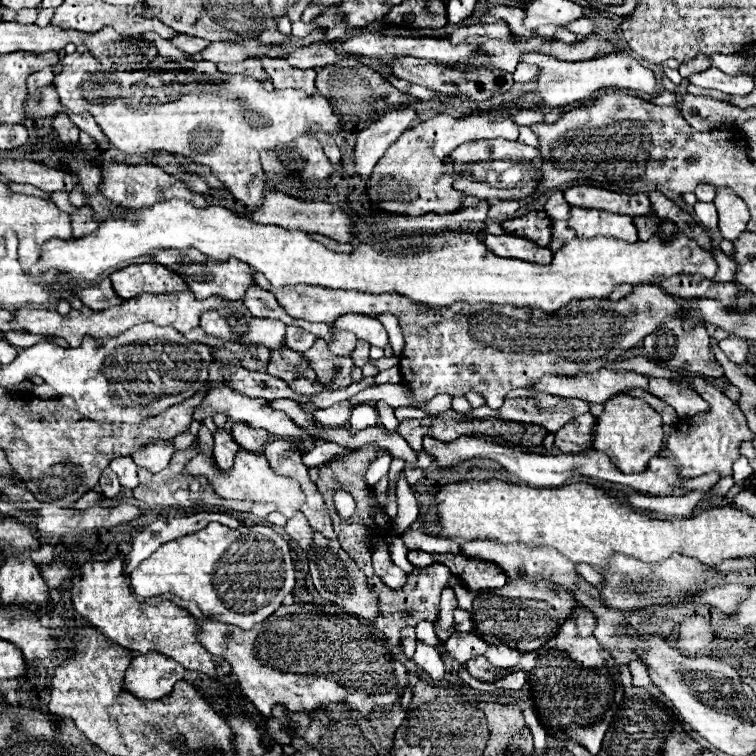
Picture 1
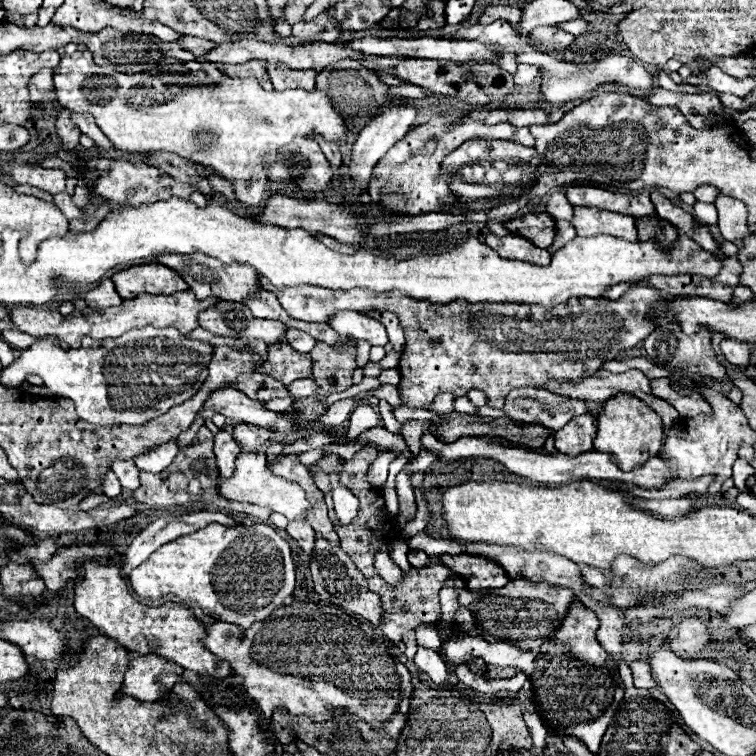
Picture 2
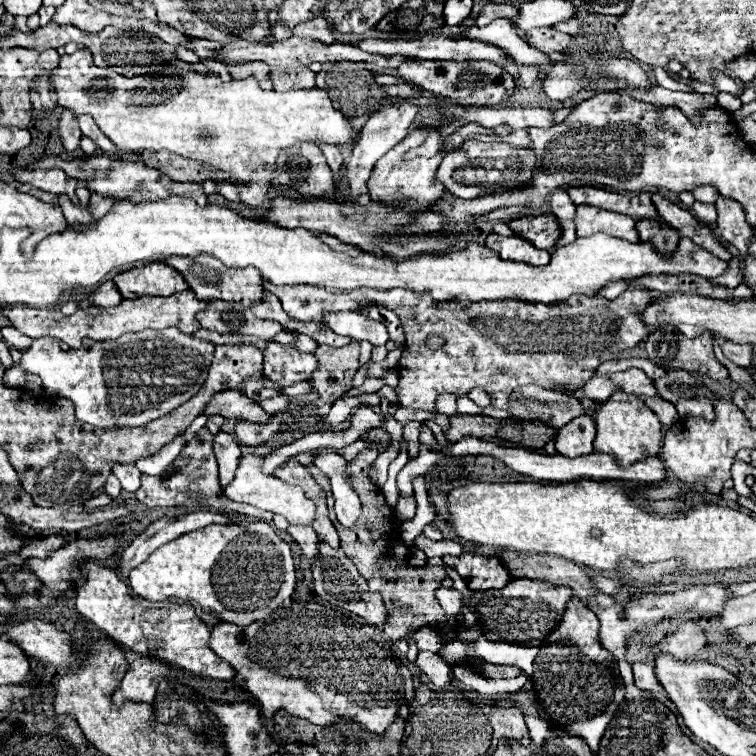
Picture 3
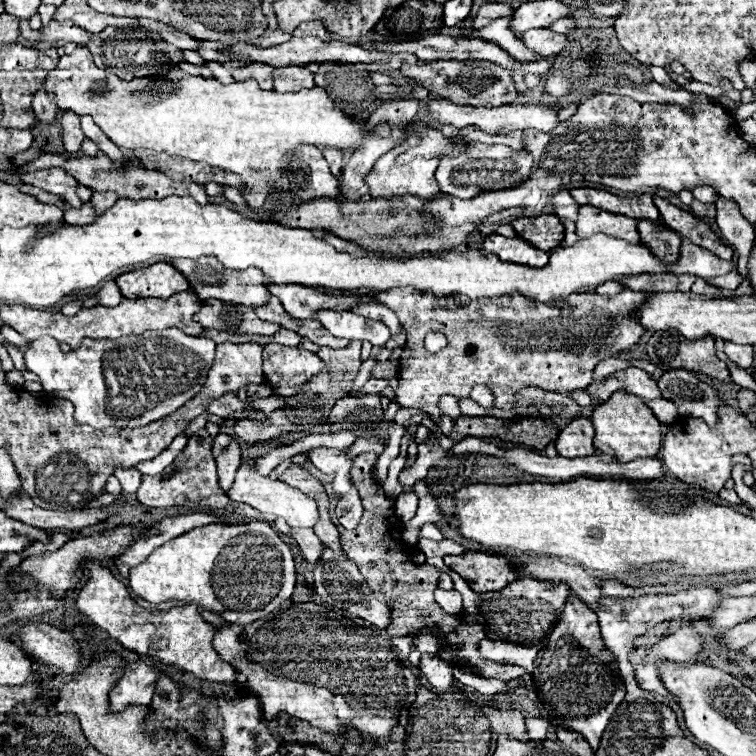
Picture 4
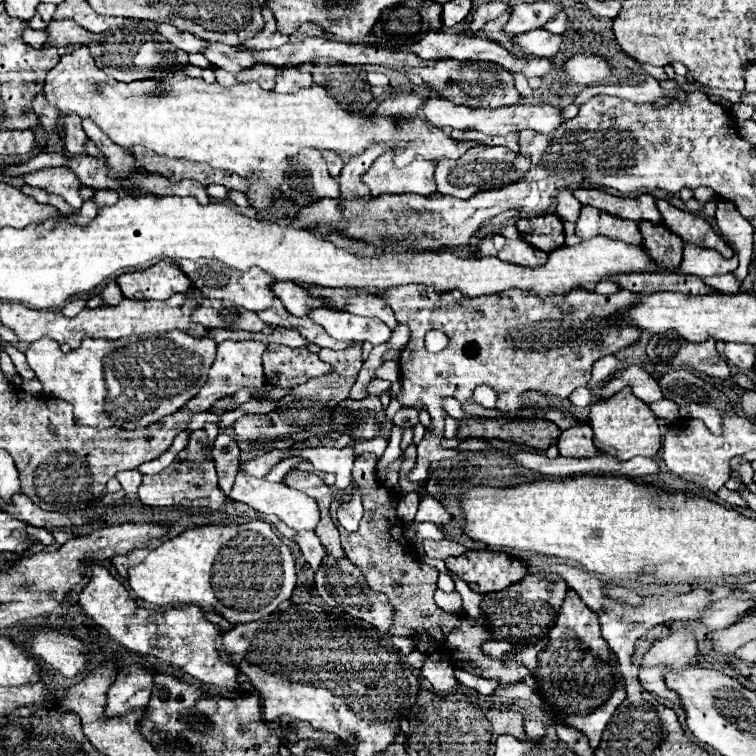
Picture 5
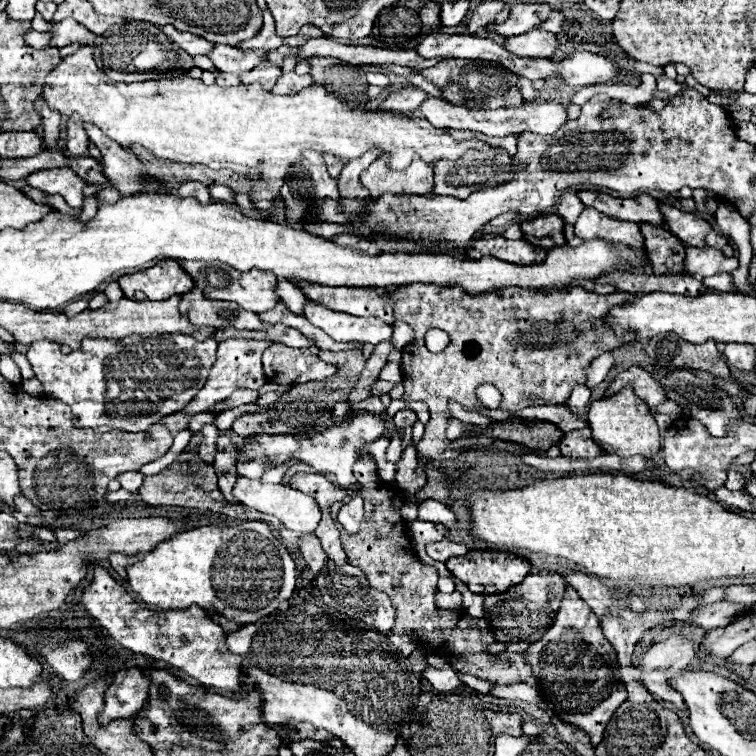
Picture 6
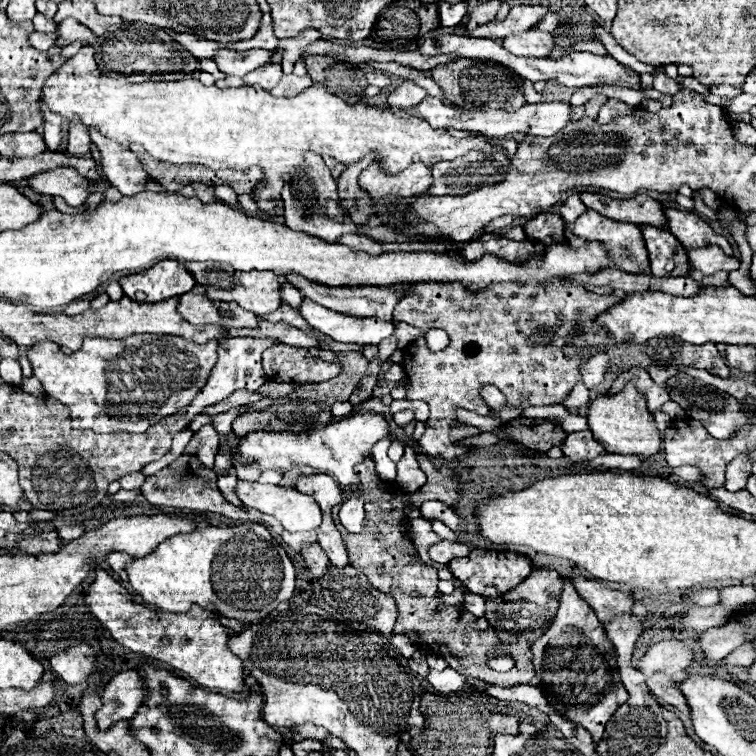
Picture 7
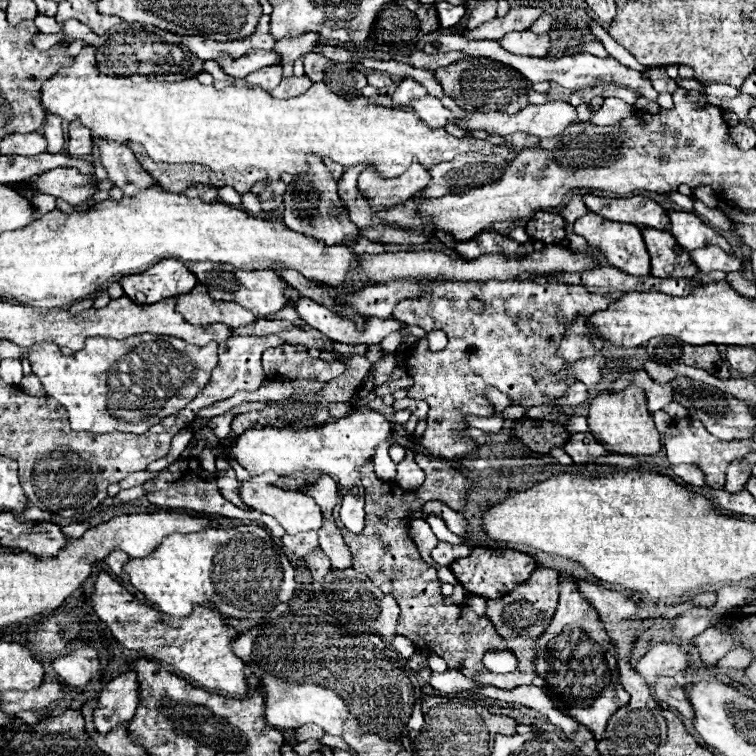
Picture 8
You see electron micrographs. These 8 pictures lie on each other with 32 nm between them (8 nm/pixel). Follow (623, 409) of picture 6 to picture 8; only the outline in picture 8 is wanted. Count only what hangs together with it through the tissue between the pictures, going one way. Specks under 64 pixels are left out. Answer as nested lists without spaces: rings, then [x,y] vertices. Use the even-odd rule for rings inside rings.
[[[628,386],[622,392],[612,392],[612,390],[602,390],[590,404],[590,414],[588,414],[588,426],[592,436],[608,450],[616,454],[630,454],[630,456],[650,456],[660,452],[662,440],[660,434],[654,428],[652,416],[646,410],[646,398],[636,390],[636,386]]]

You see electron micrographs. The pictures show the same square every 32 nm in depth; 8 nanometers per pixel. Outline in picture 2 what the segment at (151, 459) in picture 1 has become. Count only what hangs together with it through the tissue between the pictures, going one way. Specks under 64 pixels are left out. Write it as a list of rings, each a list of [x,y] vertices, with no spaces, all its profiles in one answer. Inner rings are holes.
[[[172,440],[172,442],[166,442],[162,446],[158,446],[156,450],[148,452],[148,454],[142,454],[138,456],[134,462],[136,466],[142,470],[142,472],[150,472],[150,474],[160,474],[162,470],[166,470],[172,462],[172,458],[180,452],[180,446],[178,446],[178,440]]]

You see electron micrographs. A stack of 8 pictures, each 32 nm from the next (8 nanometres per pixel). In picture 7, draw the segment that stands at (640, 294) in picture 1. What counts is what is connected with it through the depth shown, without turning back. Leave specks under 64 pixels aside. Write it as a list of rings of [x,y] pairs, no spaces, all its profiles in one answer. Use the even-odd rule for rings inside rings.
[[[284,282],[284,284],[282,284],[282,298],[284,298],[284,302],[286,302],[288,306],[292,306],[294,310],[298,310],[298,308],[300,308],[302,294],[300,294],[292,284],[288,284],[288,282]],[[454,282],[454,286],[416,286],[416,292],[404,296],[396,304],[394,320],[412,324],[422,332],[442,328],[450,336],[450,344],[442,352],[430,352],[424,336],[404,350],[402,366],[410,380],[406,386],[406,398],[424,400],[430,406],[426,432],[418,440],[418,448],[424,450],[422,454],[438,460],[452,460],[472,448],[448,446],[448,428],[450,420],[456,420],[454,408],[488,416],[490,408],[478,396],[488,384],[500,388],[508,398],[508,406],[516,408],[562,402],[572,386],[582,380],[578,364],[588,358],[564,358],[562,344],[570,340],[574,324],[582,324],[584,334],[578,338],[588,344],[592,354],[616,344],[604,330],[600,330],[594,318],[620,300],[622,296],[592,294],[584,286],[568,282],[549,285],[508,282],[490,284],[476,291],[460,282]]]

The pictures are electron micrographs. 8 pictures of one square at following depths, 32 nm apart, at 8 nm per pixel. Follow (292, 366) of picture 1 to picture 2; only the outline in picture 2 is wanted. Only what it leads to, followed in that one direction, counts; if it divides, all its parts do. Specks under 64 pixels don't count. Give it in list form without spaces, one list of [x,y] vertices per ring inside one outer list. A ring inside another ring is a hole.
[[[278,344],[278,346],[268,346],[264,372],[274,380],[280,380],[284,386],[290,386],[294,380],[308,378],[312,366],[314,360],[308,354],[296,352],[288,344]]]

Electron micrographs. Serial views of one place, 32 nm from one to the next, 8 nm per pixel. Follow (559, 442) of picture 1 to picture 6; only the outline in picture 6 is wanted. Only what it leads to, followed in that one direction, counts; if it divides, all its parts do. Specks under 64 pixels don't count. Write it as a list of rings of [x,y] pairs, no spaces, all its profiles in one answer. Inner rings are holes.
[[[590,428],[566,432],[558,446],[560,446],[560,450],[562,450],[562,456],[568,456],[568,458],[572,458],[572,460],[596,458],[596,456],[604,454],[604,450],[592,440]]]

